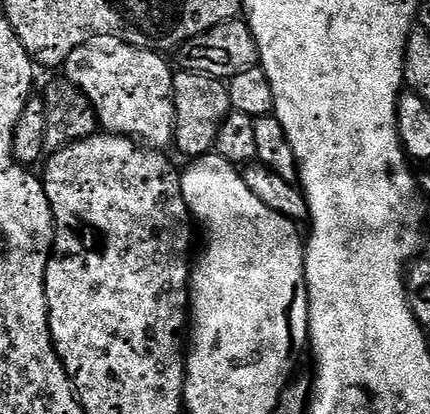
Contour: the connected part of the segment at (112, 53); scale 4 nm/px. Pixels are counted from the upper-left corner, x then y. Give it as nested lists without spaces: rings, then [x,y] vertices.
[[[99,39],[70,53],[61,69],[67,72],[64,73],[66,80],[72,81],[91,101],[100,126],[106,132],[138,139],[150,148],[163,151],[175,139],[175,98],[171,96],[173,69],[167,66],[167,59],[154,49],[138,49],[114,39]]]

